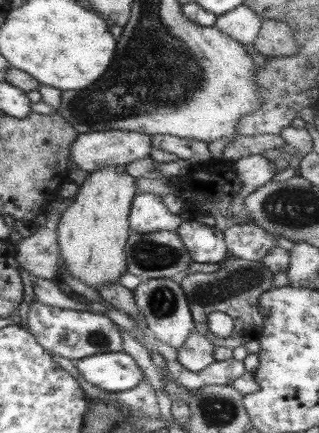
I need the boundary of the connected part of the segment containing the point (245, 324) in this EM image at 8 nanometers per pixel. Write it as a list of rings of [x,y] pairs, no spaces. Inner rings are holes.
[[[231,256],[227,257],[220,267],[211,273],[195,272],[177,279],[189,304],[192,323],[197,332],[203,334],[215,347],[233,349],[251,339],[259,339],[263,330],[263,317],[258,309],[258,297],[273,285],[273,273],[267,271],[260,261],[246,261]],[[213,311],[229,315],[234,322],[234,329],[227,337],[217,337],[207,328],[207,319]]]

